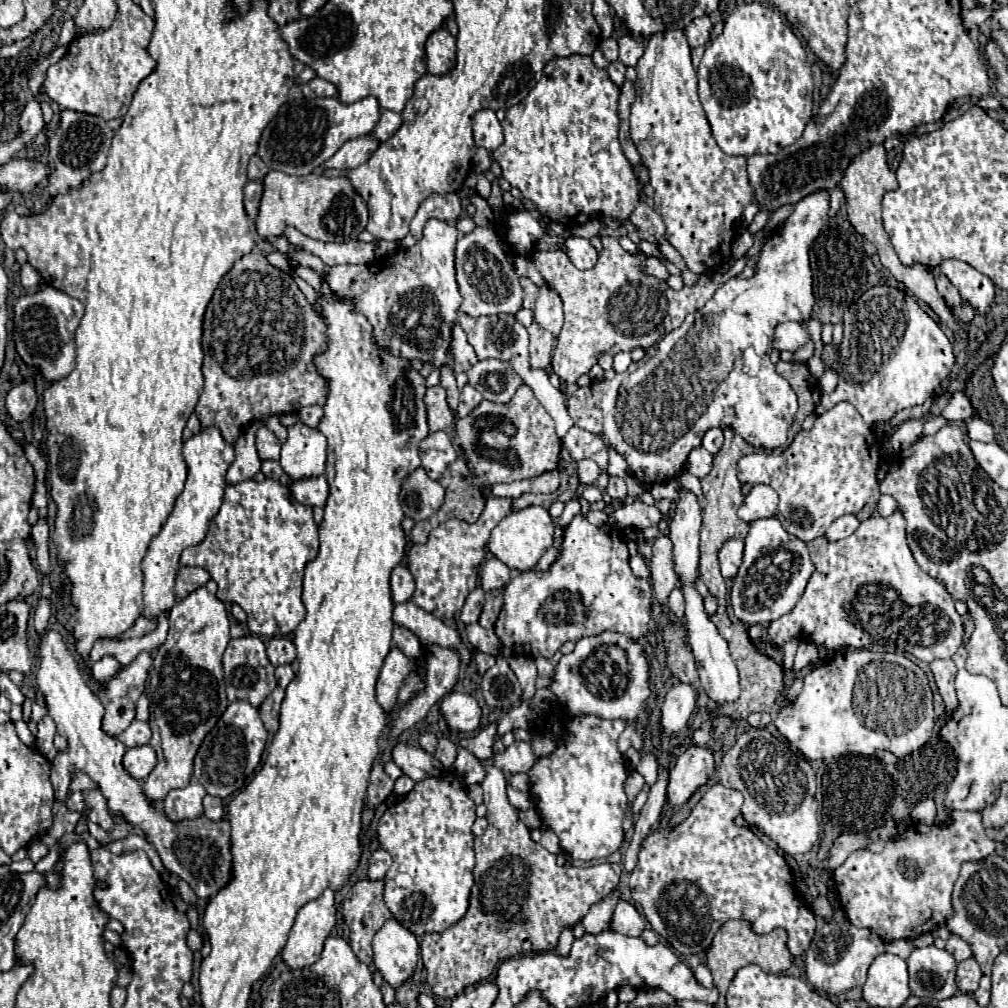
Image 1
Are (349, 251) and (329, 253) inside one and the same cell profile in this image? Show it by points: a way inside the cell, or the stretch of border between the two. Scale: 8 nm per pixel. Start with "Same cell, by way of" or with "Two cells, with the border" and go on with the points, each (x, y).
Same cell, by way of (339, 252)

